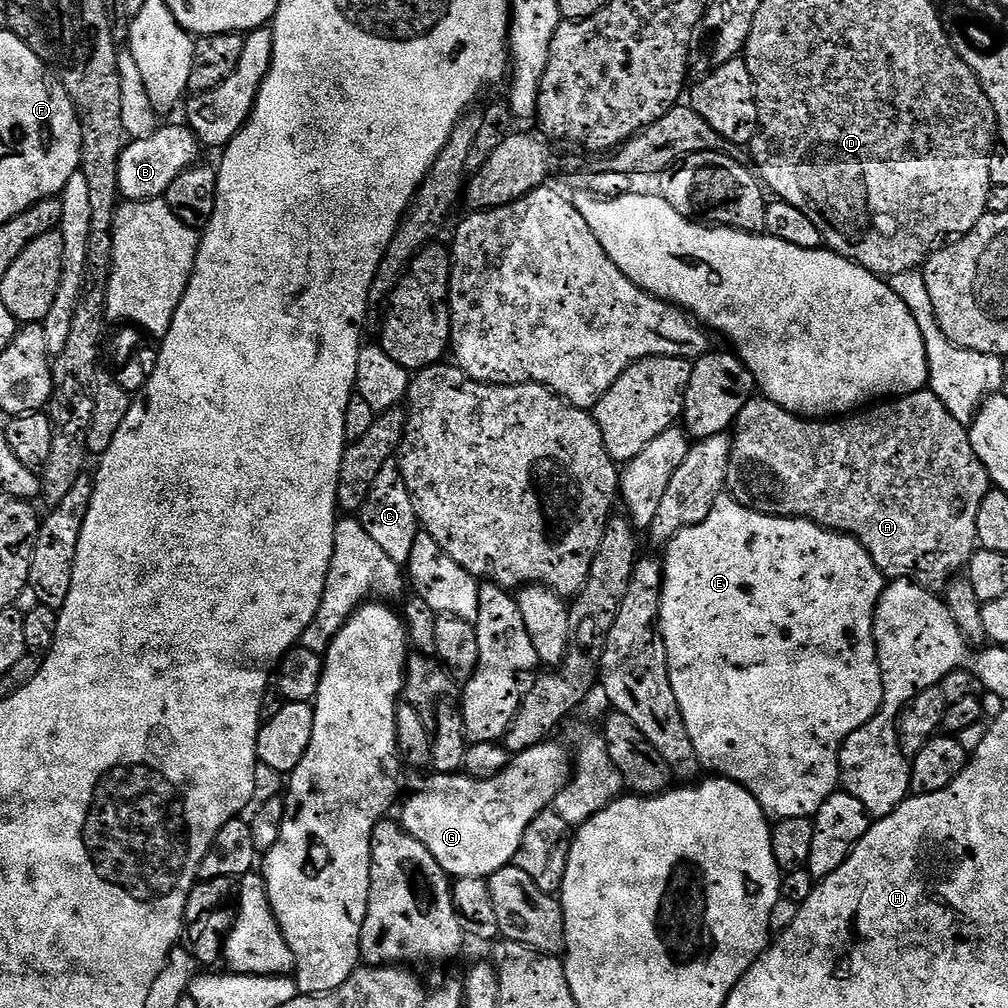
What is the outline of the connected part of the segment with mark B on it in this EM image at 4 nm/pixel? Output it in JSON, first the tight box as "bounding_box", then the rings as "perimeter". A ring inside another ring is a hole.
{"bounding_box":[118,124,201,201],"perimeter":[[[180,124],[157,127],[154,134],[125,143],[124,153],[118,162],[118,186],[125,201],[161,199],[167,193],[170,182],[174,182],[182,170],[191,168],[201,159],[200,139],[192,133],[191,128]]]}

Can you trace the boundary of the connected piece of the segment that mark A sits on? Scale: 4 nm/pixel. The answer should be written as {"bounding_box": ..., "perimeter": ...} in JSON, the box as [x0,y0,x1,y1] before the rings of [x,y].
{"bounding_box":[727,390,990,589],"perimeter":[[[930,390],[912,392],[909,396],[898,396],[877,404],[880,404],[877,408],[869,407],[864,410],[869,412],[861,411],[847,418],[810,420],[782,410],[773,400],[748,400],[730,432],[732,456],[728,459],[727,491],[732,499],[755,512],[767,516],[796,516],[800,520],[813,520],[818,526],[829,528],[832,532],[853,536],[870,554],[874,566],[878,566],[885,577],[911,578],[914,583],[921,584],[926,589],[943,589],[954,574],[967,569],[968,560],[978,547],[978,510],[990,489],[986,466],[982,466],[978,454],[974,454],[974,446],[970,446],[968,428],[960,424],[958,418],[954,418],[954,414],[950,414],[950,410],[946,410],[946,406],[942,406],[942,402],[938,402],[938,398]]]}

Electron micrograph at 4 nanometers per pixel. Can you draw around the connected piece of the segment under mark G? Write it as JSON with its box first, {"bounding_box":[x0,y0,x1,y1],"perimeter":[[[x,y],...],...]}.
{"bounding_box":[398,742,574,878],"perimeter":[[[545,742],[527,748],[525,752],[515,753],[508,767],[489,780],[474,780],[467,774],[436,774],[433,780],[424,784],[421,792],[416,792],[404,804],[404,813],[398,816],[399,823],[442,866],[452,878],[487,878],[498,870],[509,867],[515,861],[516,851],[522,842],[522,834],[526,834],[526,826],[540,812],[547,812],[553,807],[556,795],[568,785],[568,778],[574,767],[570,752],[560,744]]]}

